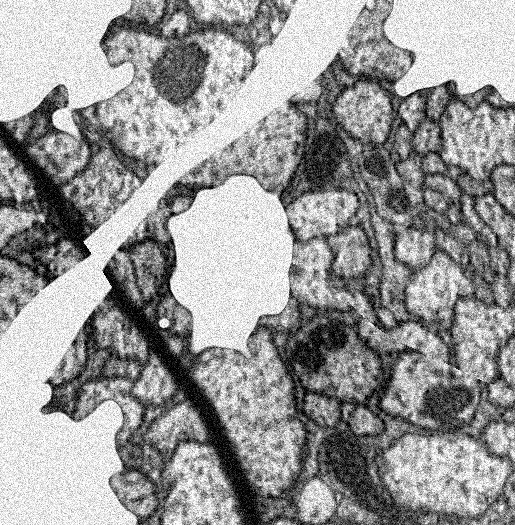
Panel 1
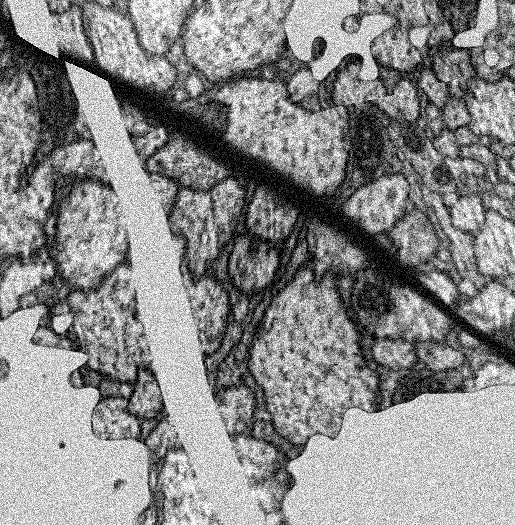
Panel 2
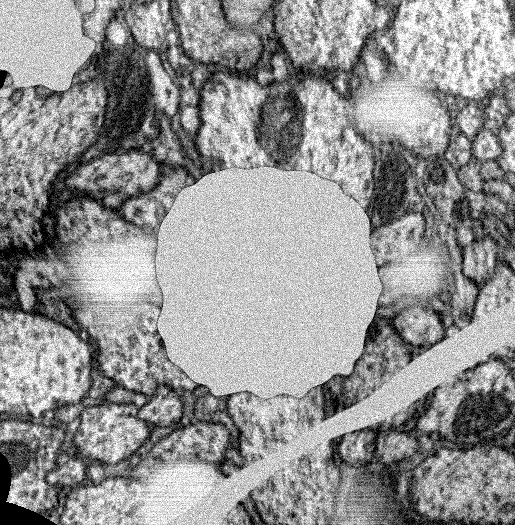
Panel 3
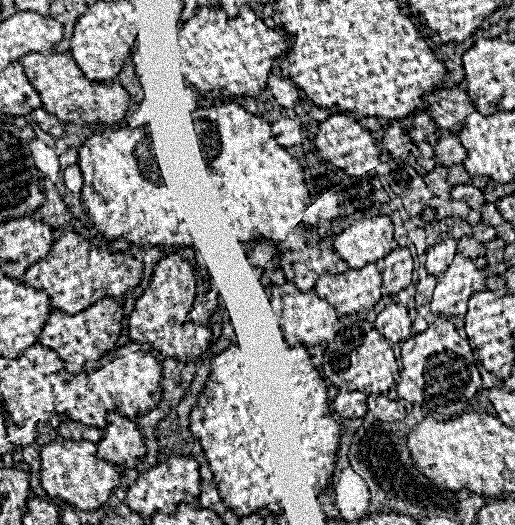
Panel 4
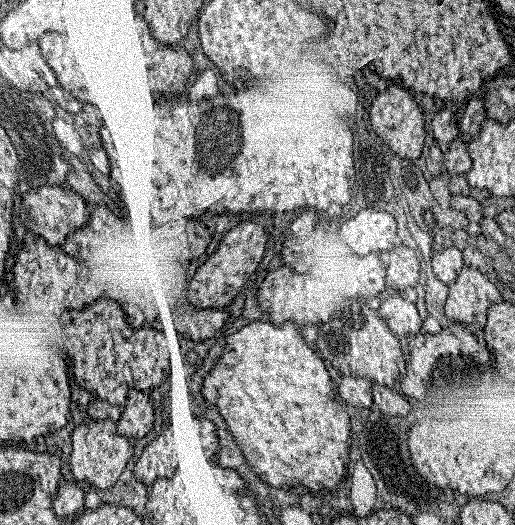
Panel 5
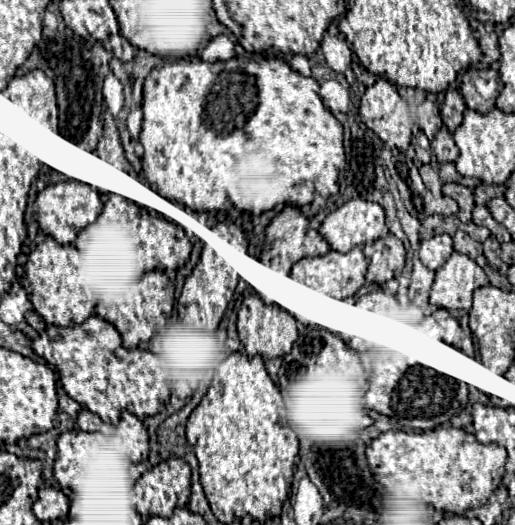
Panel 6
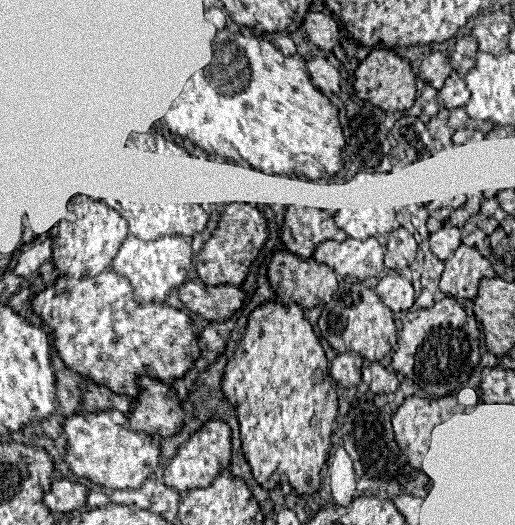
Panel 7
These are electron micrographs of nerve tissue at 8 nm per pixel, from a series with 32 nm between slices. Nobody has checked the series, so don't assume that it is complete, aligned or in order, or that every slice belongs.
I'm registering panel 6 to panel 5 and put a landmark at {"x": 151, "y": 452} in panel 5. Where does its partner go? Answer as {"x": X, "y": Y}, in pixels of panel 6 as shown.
{"x": 145, "y": 482}

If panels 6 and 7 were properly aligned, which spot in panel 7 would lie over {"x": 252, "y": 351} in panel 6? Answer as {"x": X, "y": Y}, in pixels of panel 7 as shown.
{"x": 289, "y": 298}

